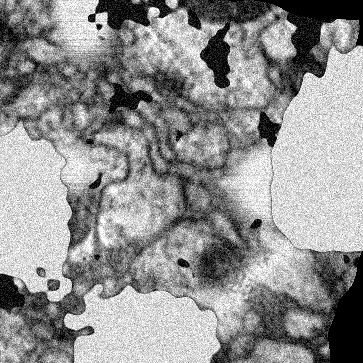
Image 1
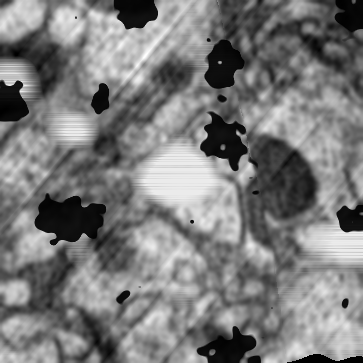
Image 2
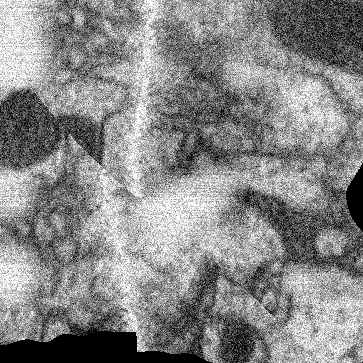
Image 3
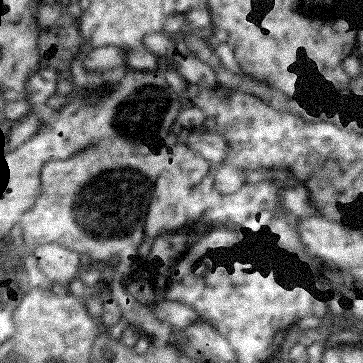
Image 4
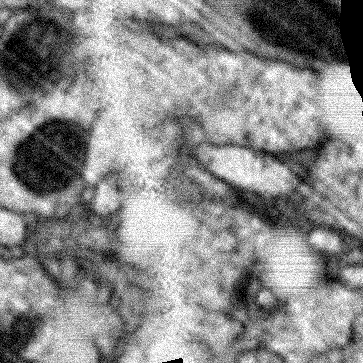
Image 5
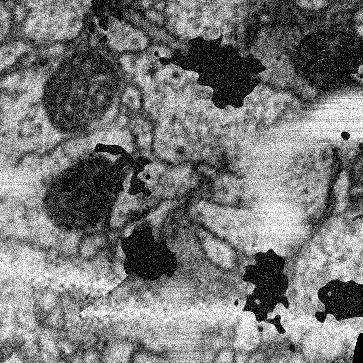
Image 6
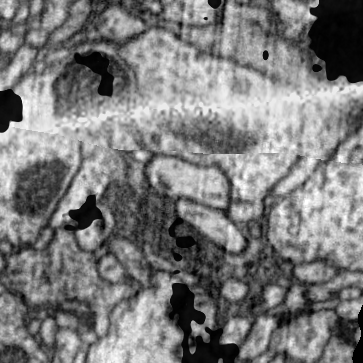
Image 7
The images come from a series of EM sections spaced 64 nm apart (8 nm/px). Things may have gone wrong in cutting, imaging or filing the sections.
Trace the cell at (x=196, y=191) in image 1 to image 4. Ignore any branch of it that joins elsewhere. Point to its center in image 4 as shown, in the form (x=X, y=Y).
(x=287, y=237)

